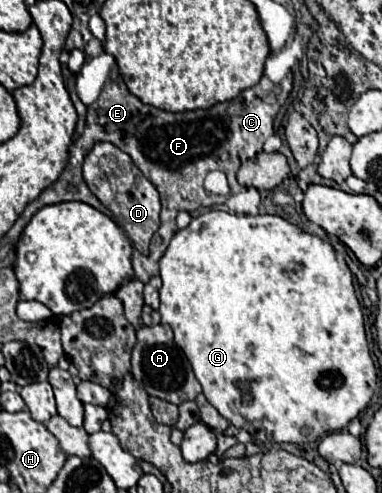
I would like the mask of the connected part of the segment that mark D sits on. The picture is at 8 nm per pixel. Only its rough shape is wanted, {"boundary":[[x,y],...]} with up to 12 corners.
{"boundary":[[109,142],[83,178],[139,252],[159,228],[159,192]]}

